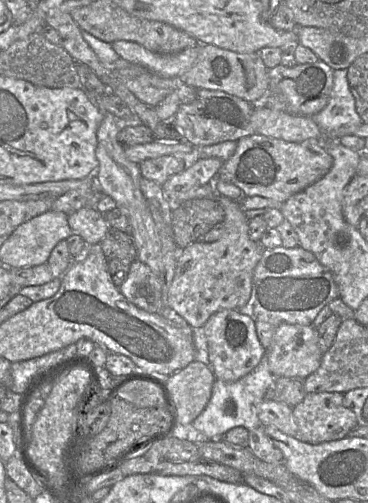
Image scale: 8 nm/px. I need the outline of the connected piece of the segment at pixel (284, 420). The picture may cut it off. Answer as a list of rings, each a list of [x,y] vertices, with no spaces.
[[[263,400],[257,406],[257,415],[262,427],[271,425],[298,439],[298,427],[292,407],[276,400]]]

